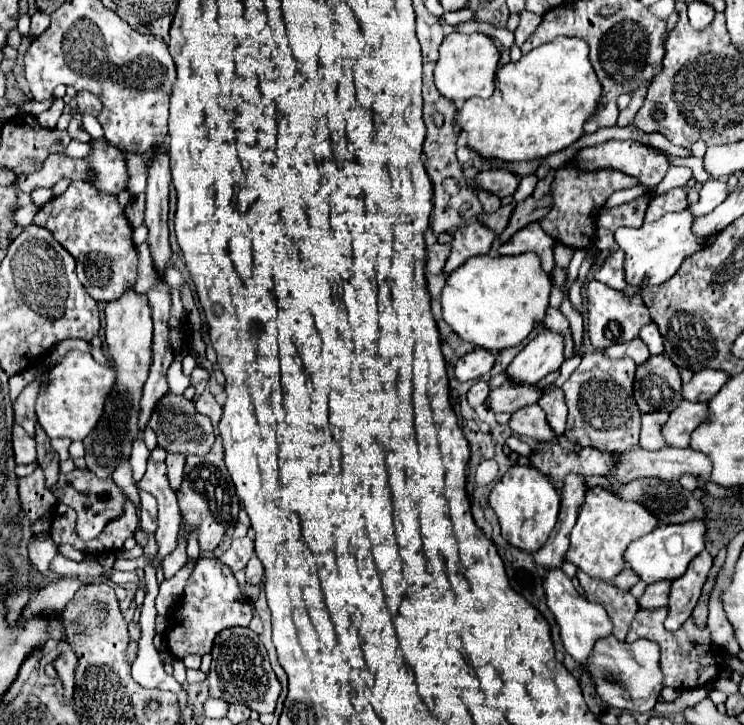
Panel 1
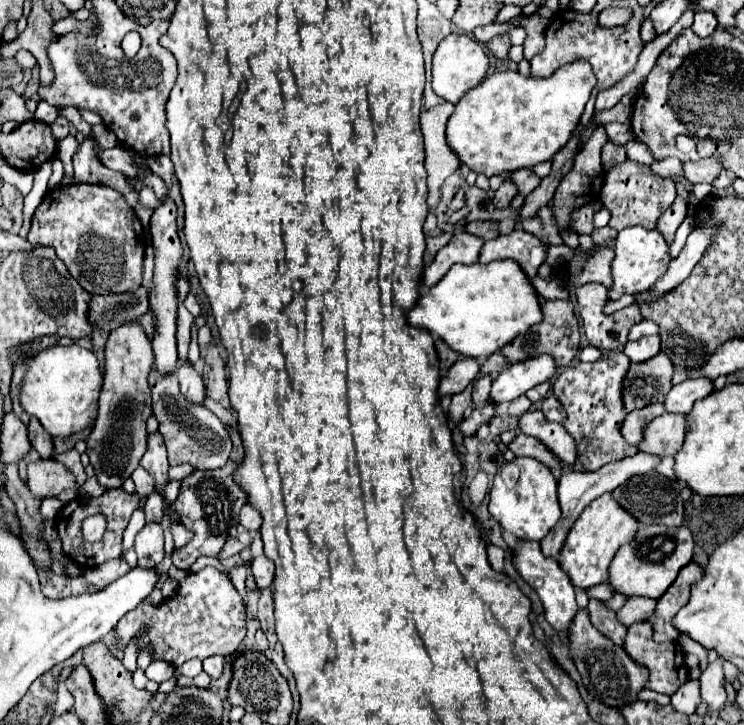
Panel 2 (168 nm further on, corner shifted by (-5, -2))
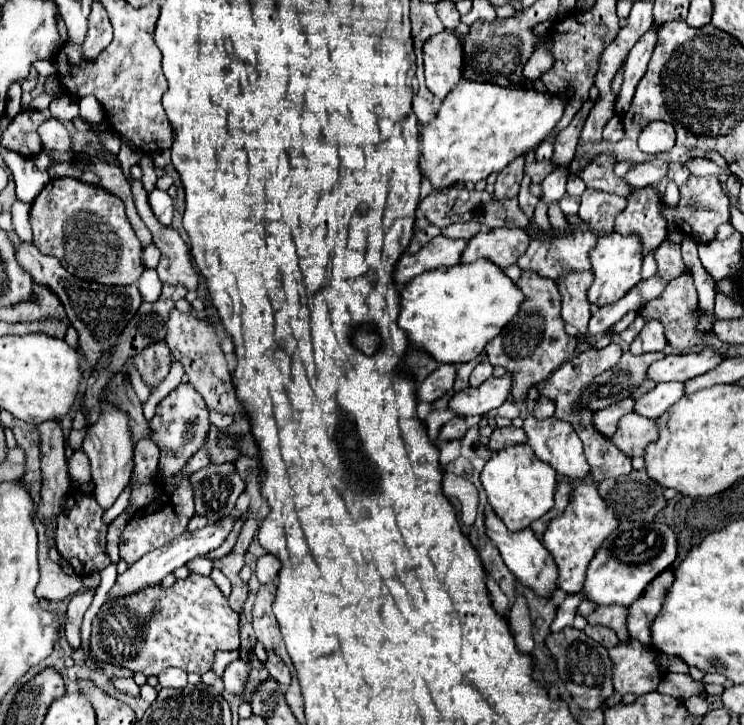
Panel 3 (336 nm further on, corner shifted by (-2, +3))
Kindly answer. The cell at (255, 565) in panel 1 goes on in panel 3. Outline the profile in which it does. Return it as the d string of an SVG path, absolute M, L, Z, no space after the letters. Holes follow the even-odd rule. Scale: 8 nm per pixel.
M264 555L258 559L256 565L256 577L260 583L272 583L278 577L280 571L280 561L274 555Z

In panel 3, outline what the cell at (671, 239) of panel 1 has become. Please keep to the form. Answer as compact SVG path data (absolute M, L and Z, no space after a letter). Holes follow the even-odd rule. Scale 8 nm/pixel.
M608 233L604 237L598 237L594 249L590 251L590 263L594 281L586 293L588 303L598 307L612 305L640 281L640 267L642 267L640 243L636 237L622 237L620 233Z

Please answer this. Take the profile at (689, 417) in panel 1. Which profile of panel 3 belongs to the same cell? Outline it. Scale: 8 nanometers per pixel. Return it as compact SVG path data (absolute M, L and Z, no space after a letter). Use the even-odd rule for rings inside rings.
M628 413L618 421L618 427L614 435L608 437L608 441L614 443L624 455L634 457L634 455L642 455L644 447L652 443L656 437L658 437L658 429L654 421L642 419L642 415Z

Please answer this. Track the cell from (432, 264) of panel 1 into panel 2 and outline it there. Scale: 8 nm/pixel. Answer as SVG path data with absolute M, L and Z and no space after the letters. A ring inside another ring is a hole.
M441 234L441 236L435 236L435 238L427 238L427 250L425 250L425 256L423 256L423 262L425 264L431 264L433 258L437 256L437 252L449 244L451 240L451 234Z

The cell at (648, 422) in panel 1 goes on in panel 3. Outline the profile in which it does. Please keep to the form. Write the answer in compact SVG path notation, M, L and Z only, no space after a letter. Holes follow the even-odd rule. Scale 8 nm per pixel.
M622 399L618 403L612 403L600 411L594 411L592 415L592 425L598 433L602 435L610 435L614 431L614 423L618 423L618 419L626 413L632 411L632 405L634 405L634 399Z

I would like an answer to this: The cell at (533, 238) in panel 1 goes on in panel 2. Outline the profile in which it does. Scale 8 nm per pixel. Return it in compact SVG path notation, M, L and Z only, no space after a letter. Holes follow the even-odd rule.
M517 228L507 236L499 236L497 240L485 242L479 262L489 264L493 260L505 260L505 258L517 260L525 270L525 274L535 278L539 266L547 258L547 246L537 236Z

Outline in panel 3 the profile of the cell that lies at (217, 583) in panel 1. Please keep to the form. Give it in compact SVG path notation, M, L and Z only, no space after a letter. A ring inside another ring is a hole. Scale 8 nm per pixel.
M192 573L188 579L178 579L168 589L154 585L106 601L92 621L88 655L96 663L112 663L132 673L144 673L146 677L160 675L168 667L204 675L210 671L216 651L240 647L238 623L238 613L230 609L228 599L212 579ZM128 611L132 611L132 615L128 615Z

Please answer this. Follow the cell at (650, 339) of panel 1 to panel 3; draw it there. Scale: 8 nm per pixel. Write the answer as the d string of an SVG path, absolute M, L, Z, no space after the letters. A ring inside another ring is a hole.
M636 315L636 319L634 319L634 321L632 321L632 323L630 323L622 333L620 333L620 339L626 341L626 343L630 345L630 343L634 341L634 337L638 335L638 331L644 327L644 323L646 323L644 317L642 317L642 315Z

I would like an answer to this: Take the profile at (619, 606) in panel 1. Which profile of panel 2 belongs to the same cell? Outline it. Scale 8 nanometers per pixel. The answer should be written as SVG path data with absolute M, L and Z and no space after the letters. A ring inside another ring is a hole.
M595 598L589 600L587 608L589 608L589 616L591 616L593 626L599 632L603 632L605 636L609 636L617 646L621 646L623 640L625 640L625 636L627 636L627 626L623 626L617 620L617 612L611 610L605 602L595 600Z

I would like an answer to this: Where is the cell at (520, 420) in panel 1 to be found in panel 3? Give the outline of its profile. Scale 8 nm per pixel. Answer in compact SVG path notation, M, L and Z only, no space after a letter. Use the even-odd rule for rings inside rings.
M528 415L524 419L524 433L528 437L528 445L534 449L536 457L550 463L558 475L562 475L564 479L568 481L582 481L590 475L590 465L584 457L584 451L582 451L582 441L578 439L574 427L566 421L560 421L556 417L550 417L550 419L542 419L538 421L536 417Z

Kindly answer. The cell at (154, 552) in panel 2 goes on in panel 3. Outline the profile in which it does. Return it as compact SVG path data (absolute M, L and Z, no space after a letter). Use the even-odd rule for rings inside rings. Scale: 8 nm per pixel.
M190 383L178 385L170 395L166 395L158 403L156 415L150 419L148 437L160 449L158 475L156 475L156 485L160 489L160 495L154 503L142 507L138 515L132 515L128 525L124 527L124 533L122 533L124 541L120 543L120 557L128 565L136 563L142 555L166 545L170 539L186 531L188 521L194 517L194 497L192 497L190 477L184 475L184 467L188 459L196 455L200 447L204 445L208 429L210 429L208 407L206 403L202 403L202 397L198 395L198 391L190 387Z

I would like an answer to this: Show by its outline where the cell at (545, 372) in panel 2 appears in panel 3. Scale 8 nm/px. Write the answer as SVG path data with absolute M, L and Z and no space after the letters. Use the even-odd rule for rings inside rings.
M508 373L500 379L490 377L480 387L468 387L456 393L448 403L448 409L458 417L486 415L488 411L498 409L504 403L510 391L510 385L512 385L512 379Z

